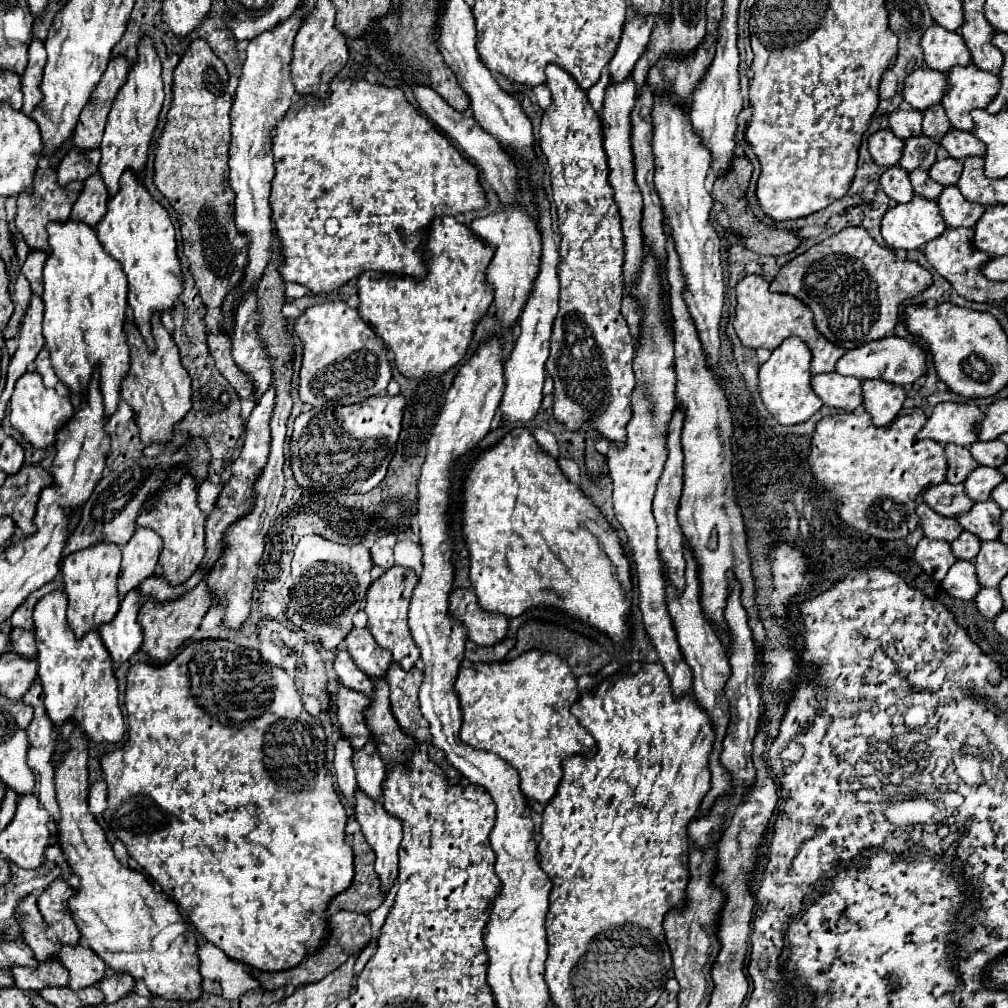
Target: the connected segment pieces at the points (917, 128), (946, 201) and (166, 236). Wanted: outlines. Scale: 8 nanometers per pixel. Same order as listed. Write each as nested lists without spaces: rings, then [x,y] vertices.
[[[896,109],[888,115],[890,129],[900,139],[906,139],[906,137],[912,137],[914,133],[920,133],[922,131],[920,121],[922,121],[922,111],[918,111],[918,109]]]
[[[956,185],[944,187],[944,191],[936,199],[936,203],[938,203],[940,213],[948,227],[972,227],[972,225],[976,225],[980,213],[984,213],[984,205],[964,199]]]
[[[128,169],[120,177],[120,191],[108,199],[108,211],[96,225],[98,241],[116,261],[120,261],[128,277],[128,303],[132,303],[134,323],[146,339],[148,347],[154,349],[150,337],[150,317],[154,311],[172,309],[178,293],[182,291],[182,271],[176,255],[174,225],[168,209],[160,205],[138,175]]]

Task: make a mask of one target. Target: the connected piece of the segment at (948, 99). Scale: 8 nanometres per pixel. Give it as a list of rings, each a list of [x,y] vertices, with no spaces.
[[[976,65],[952,67],[948,71],[948,87],[942,95],[942,107],[952,123],[960,131],[972,131],[970,109],[984,109],[1000,89],[998,75],[982,71]]]

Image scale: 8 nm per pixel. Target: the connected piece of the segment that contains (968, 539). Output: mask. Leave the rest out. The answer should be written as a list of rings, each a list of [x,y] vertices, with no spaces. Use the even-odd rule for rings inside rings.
[[[962,531],[960,537],[950,543],[950,549],[952,549],[956,559],[974,559],[976,553],[978,553],[978,543],[980,543],[978,537]]]

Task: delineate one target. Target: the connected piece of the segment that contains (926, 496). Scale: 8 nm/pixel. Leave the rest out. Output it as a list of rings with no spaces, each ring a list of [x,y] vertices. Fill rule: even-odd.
[[[940,483],[928,487],[922,493],[922,501],[944,517],[966,513],[974,505],[974,501],[968,501],[968,497],[964,495],[964,485],[952,485],[952,483]]]

